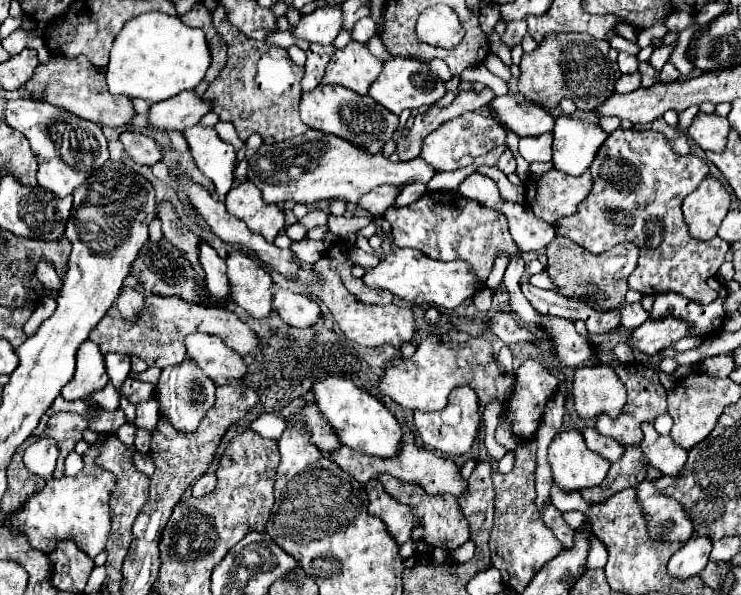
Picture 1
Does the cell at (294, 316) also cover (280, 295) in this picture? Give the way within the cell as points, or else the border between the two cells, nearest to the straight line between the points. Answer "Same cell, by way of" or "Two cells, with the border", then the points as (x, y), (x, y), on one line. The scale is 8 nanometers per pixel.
Same cell, by way of (290, 306)

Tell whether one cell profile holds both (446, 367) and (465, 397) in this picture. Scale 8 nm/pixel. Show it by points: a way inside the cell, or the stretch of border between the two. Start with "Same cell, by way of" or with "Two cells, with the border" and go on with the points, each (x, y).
Two cells, with the border (414, 411), (443, 410), (448, 405), (449, 394), (456, 387), (464, 385), (470, 386), (475, 390), (481, 408)

